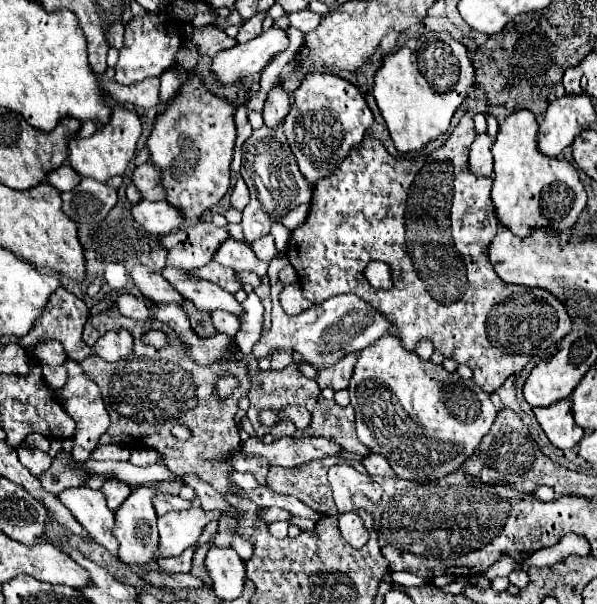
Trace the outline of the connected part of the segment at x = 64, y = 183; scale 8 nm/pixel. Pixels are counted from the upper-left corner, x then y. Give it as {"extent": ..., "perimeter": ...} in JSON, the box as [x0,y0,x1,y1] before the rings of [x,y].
{"extent":[47,165,81,191],"perimeter":[[[61,165],[61,167],[53,169],[53,173],[47,175],[47,181],[59,191],[71,191],[79,185],[81,177],[69,165]]]}

